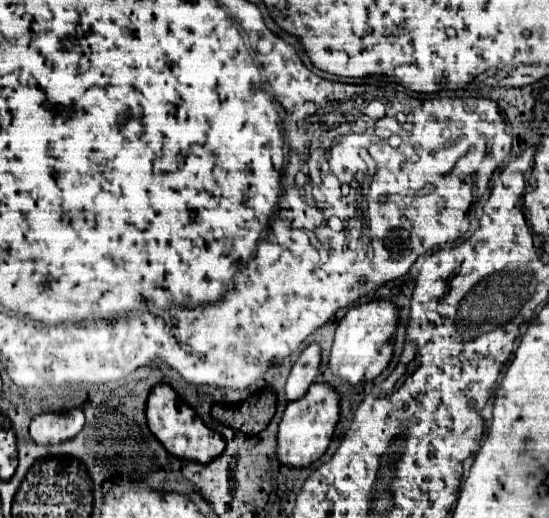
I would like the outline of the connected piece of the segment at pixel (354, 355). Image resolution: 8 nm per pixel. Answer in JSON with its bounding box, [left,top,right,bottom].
[329,299,399,385]

